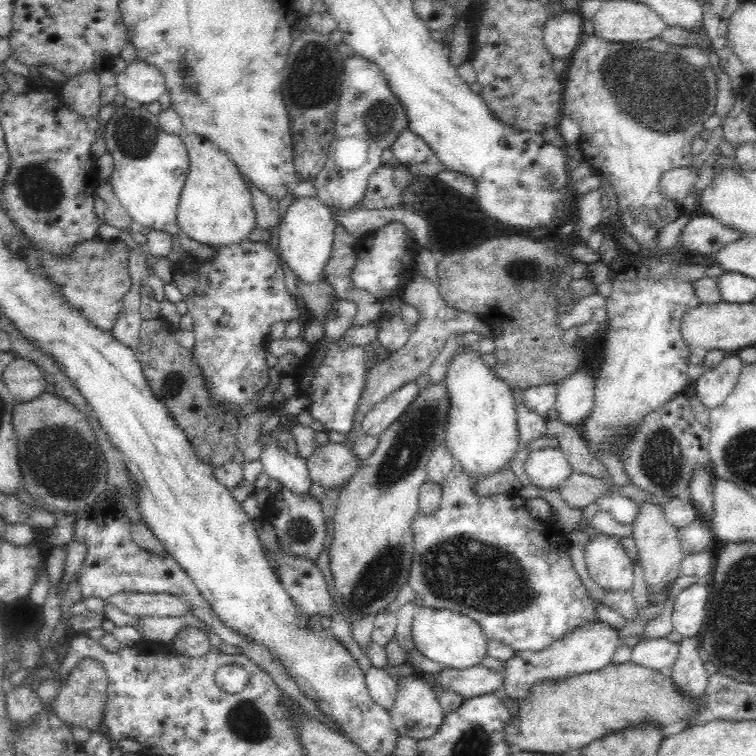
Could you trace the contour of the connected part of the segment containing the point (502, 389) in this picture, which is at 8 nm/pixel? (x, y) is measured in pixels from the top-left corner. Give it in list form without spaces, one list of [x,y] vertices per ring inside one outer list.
[[[464,344],[452,356],[445,384],[449,398],[445,444],[460,467],[478,480],[508,467],[507,461],[520,450],[516,402],[509,385],[482,361],[478,344]]]

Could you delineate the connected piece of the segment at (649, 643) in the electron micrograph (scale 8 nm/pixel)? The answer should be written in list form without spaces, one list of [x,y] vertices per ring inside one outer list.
[[[642,637],[631,649],[633,663],[660,671],[672,668],[679,653],[679,643],[670,642],[666,637]]]

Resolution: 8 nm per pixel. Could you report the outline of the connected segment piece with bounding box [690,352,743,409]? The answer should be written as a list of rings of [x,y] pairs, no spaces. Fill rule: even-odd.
[[[738,353],[727,354],[716,368],[705,370],[690,389],[690,392],[695,394],[706,408],[720,406],[736,386],[743,366]]]

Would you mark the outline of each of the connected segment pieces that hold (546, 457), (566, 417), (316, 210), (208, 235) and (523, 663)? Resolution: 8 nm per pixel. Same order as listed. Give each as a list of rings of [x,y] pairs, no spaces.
[[[560,448],[531,451],[523,467],[530,484],[544,490],[557,490],[573,471]]]
[[[580,368],[558,386],[554,408],[564,424],[578,426],[592,412],[595,397],[594,374]]]
[[[302,197],[287,208],[279,221],[279,252],[288,266],[295,272],[296,278],[310,284],[324,280],[323,268],[330,258],[337,222],[332,218],[330,209],[318,197]]]
[[[182,129],[178,134],[185,144],[189,171],[177,206],[177,224],[192,240],[212,246],[239,243],[257,228],[252,193],[242,179],[238,165],[210,139]]]
[[[598,620],[582,623],[567,635],[562,635],[554,643],[549,644],[543,651],[515,651],[514,656],[504,661],[505,692],[513,700],[520,702],[527,697],[532,685],[546,679],[566,679],[574,675],[594,672],[610,664],[613,654],[621,644],[619,630],[610,624]]]

